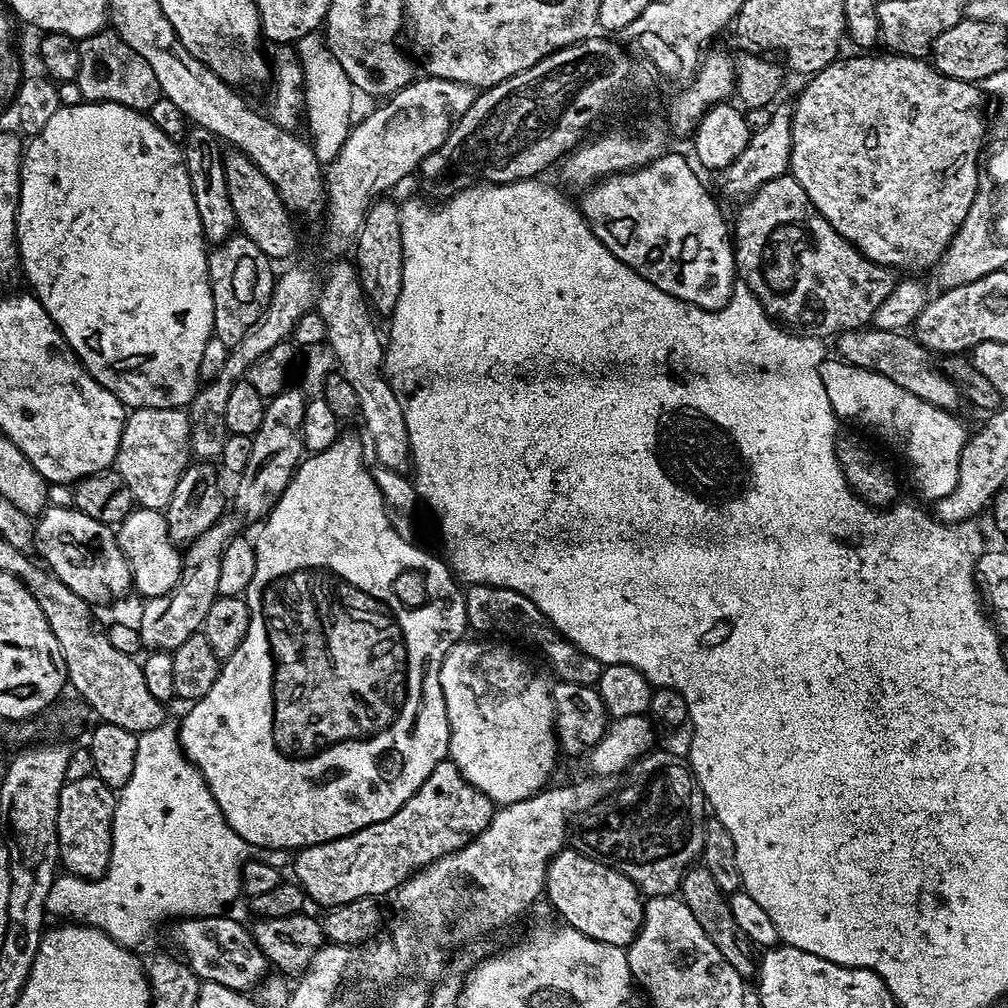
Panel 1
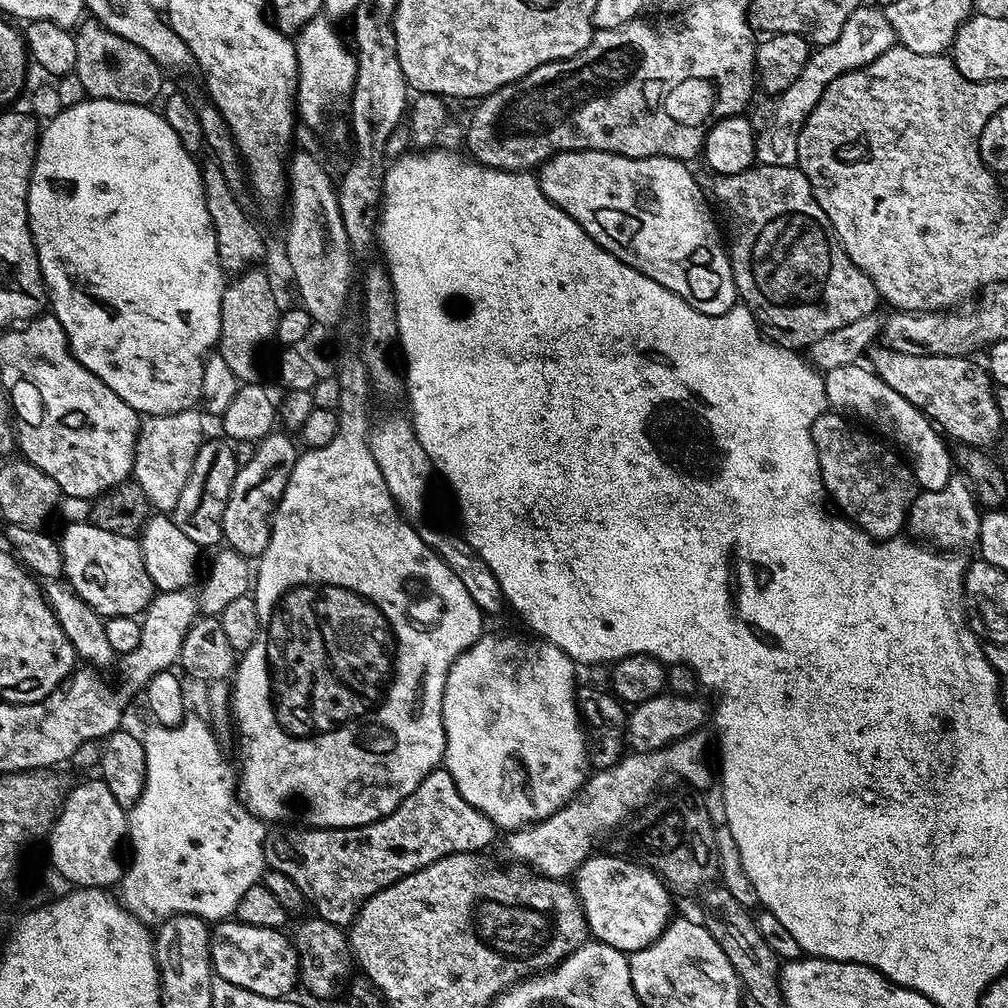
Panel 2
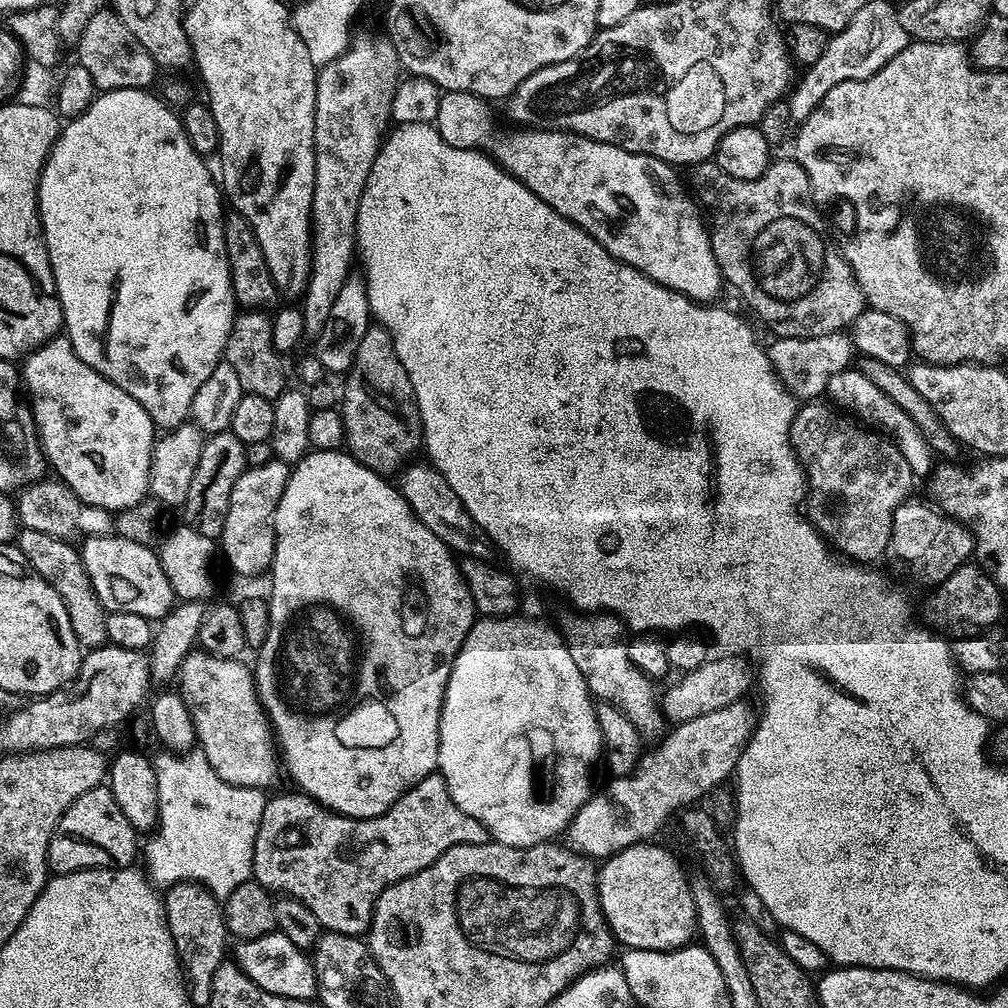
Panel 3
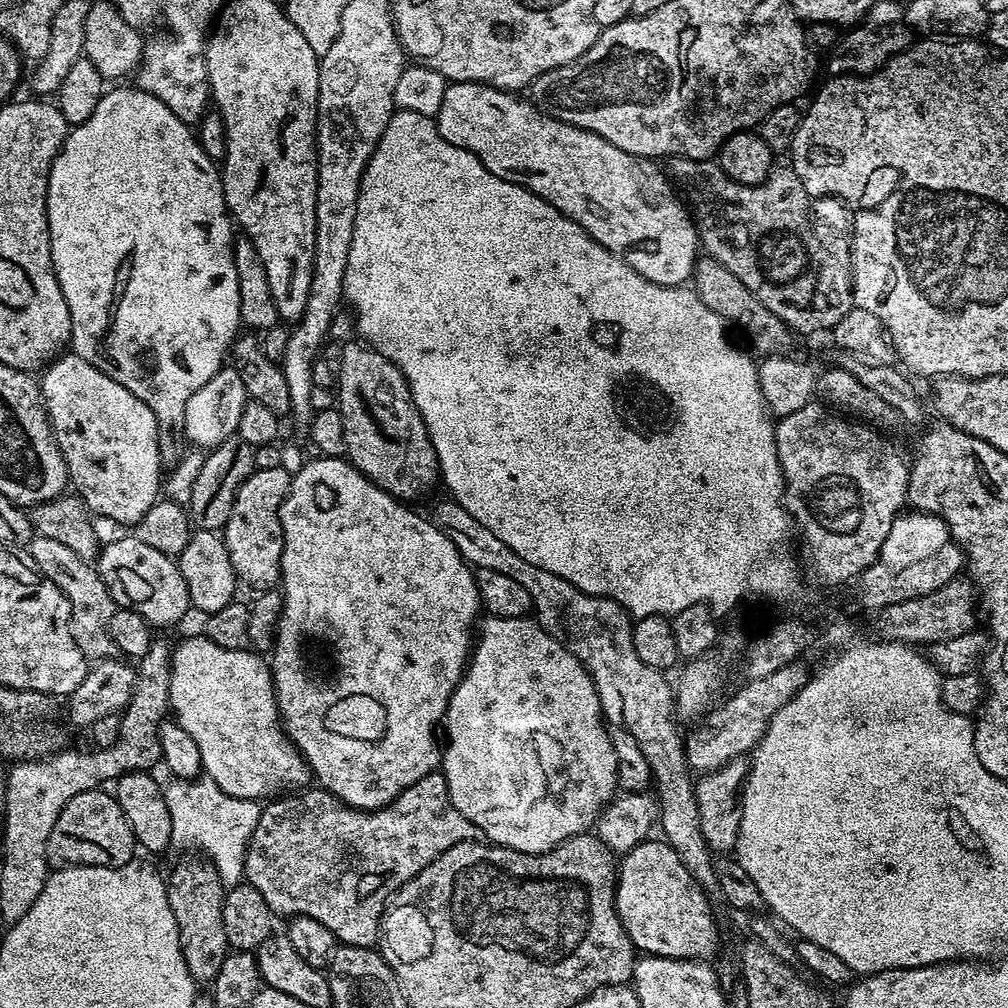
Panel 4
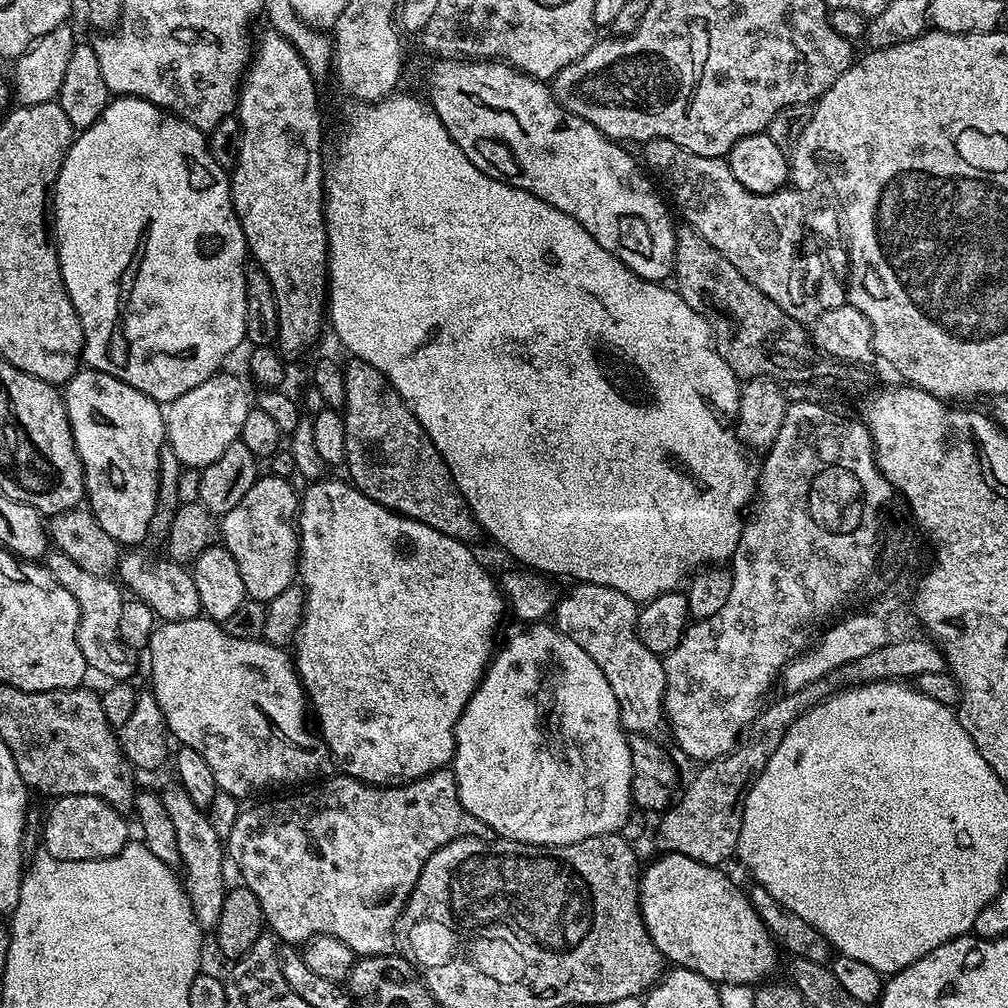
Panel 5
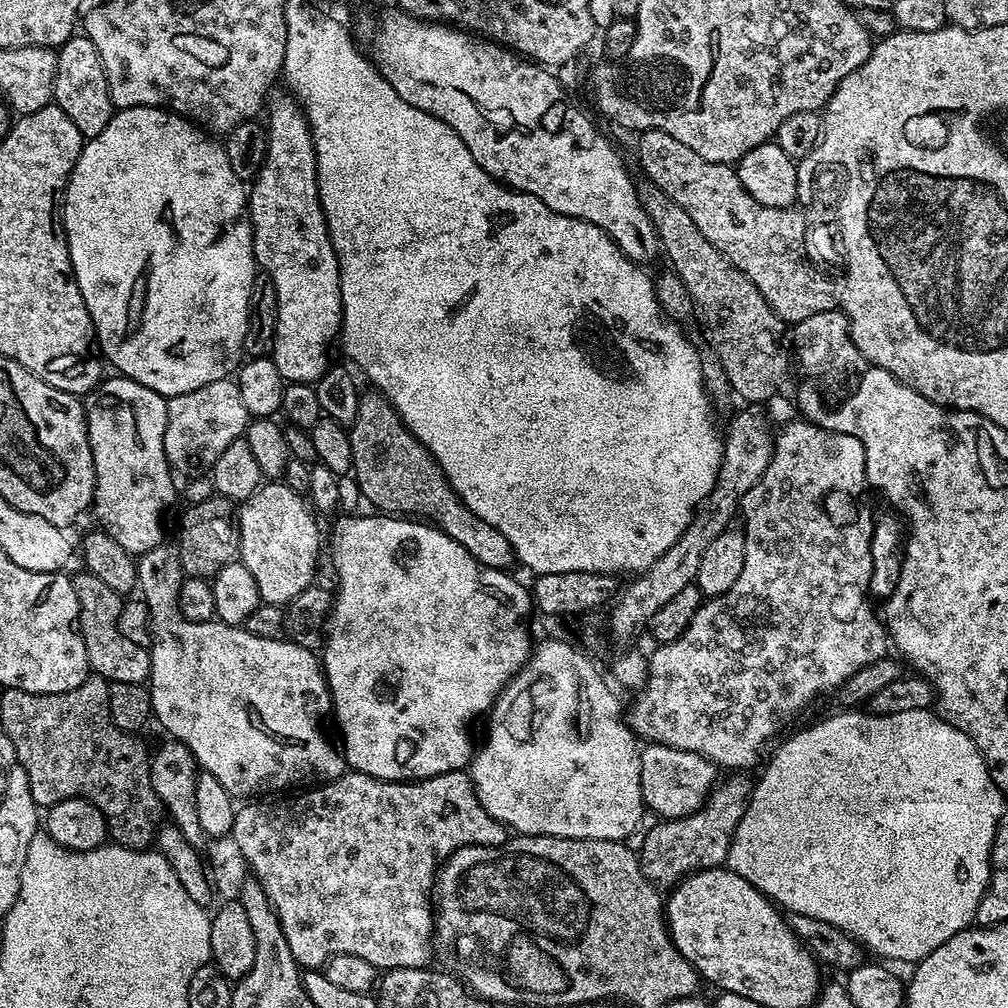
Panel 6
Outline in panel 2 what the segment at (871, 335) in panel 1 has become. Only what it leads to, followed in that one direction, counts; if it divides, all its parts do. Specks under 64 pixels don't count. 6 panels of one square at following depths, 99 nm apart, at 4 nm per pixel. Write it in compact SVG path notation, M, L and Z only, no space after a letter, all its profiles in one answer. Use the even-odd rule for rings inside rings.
M876 346L867 353L867 363L890 390L902 394L906 402L918 406L925 416L936 425L945 437L961 444L969 444L971 448L987 449L1000 436L1000 427L1005 427L1006 421L998 412L998 402L994 391L994 381L983 367L975 364L975 359L967 356L923 356L922 354L902 354L887 346Z

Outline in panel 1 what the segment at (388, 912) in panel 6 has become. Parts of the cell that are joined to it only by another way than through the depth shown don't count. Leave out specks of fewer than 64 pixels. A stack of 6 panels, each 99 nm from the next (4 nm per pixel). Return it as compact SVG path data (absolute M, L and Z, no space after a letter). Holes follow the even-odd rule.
M451 759L443 760L438 766L434 766L434 770L430 770L430 778L426 778L426 782L422 782L422 786L418 791L412 795L408 801L405 802L400 809L394 814L390 814L390 818L386 818L382 822L374 822L370 826L366 826L362 830L358 830L354 834L349 836L343 836L337 840L331 840L330 842L322 842L321 844L315 844L309 848L301 848L295 853L296 856L296 876L294 876L295 883L299 884L304 890L305 897L309 901L312 900L316 904L321 904L321 909L327 910L329 908L337 908L343 904L349 904L355 900L363 900L365 898L381 898L387 894L395 893L396 889L400 887L404 881L413 876L421 868L427 866L427 864L433 864L438 858L442 858L446 854L451 852L457 852L460 848L466 847L478 834L482 834L482 830L486 830L486 826L490 826L492 821L492 813L494 811L494 805L492 799L486 794L482 794L482 790L478 790L470 782L466 782L466 778L458 770L458 766L452 763Z

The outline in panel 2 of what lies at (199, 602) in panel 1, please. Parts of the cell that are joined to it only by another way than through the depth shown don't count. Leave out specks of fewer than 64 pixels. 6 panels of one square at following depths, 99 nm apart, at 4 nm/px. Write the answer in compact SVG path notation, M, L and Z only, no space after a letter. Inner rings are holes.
M195 591L161 592L153 595L152 603L142 616L142 642L138 642L138 650L126 654L119 661L121 678L130 687L143 690L150 678L154 678L154 674L169 671L179 661L182 642L196 619L198 596Z

